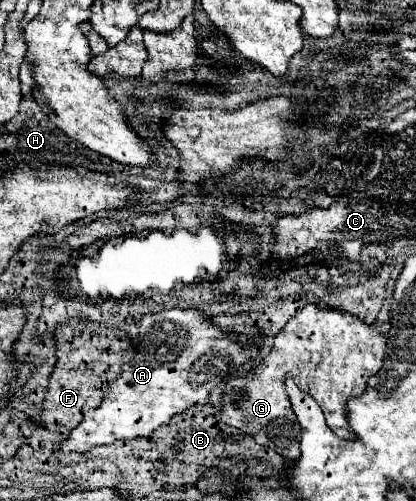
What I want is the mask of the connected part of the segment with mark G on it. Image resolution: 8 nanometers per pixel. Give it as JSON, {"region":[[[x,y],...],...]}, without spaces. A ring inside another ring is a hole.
{"region":[[[306,305],[300,313],[296,313],[286,325],[284,329],[274,337],[274,345],[270,349],[270,353],[260,361],[256,367],[250,369],[242,369],[238,371],[230,383],[222,385],[222,421],[226,425],[234,425],[236,429],[244,431],[246,435],[254,437],[256,443],[264,445],[264,447],[272,447],[276,453],[280,453],[286,461],[294,463],[298,459],[298,445],[300,445],[300,423],[292,411],[290,401],[288,401],[288,393],[286,393],[284,379],[286,373],[292,373],[292,379],[296,381],[296,385],[300,387],[300,391],[312,395],[324,417],[328,427],[342,439],[350,441],[354,439],[354,431],[348,423],[348,415],[346,415],[346,401],[350,397],[360,397],[366,391],[368,379],[380,371],[382,361],[386,355],[386,337],[380,335],[376,331],[376,327],[370,327],[366,323],[362,323],[358,317],[348,315],[344,311],[338,309],[328,309],[324,305]]]}

